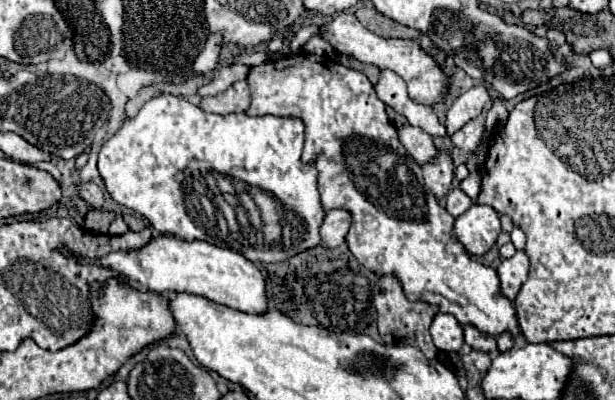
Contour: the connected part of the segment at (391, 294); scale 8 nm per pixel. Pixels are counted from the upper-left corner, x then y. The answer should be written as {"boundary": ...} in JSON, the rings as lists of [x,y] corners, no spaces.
{"boundary":[[[381,275],[375,289],[373,289],[373,303],[377,309],[377,325],[379,335],[387,345],[413,345],[417,347],[427,359],[437,357],[437,347],[431,341],[429,325],[433,317],[439,313],[437,305],[425,301],[409,301],[403,293],[403,287],[395,275]]]}

